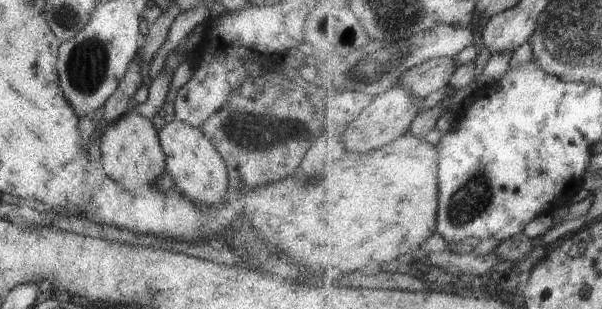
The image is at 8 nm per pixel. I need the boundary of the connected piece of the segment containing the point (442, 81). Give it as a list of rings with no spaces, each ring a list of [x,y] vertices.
[[[438,57],[405,72],[396,86],[411,88],[418,101],[422,102],[429,94],[446,88],[457,67],[452,58]]]

